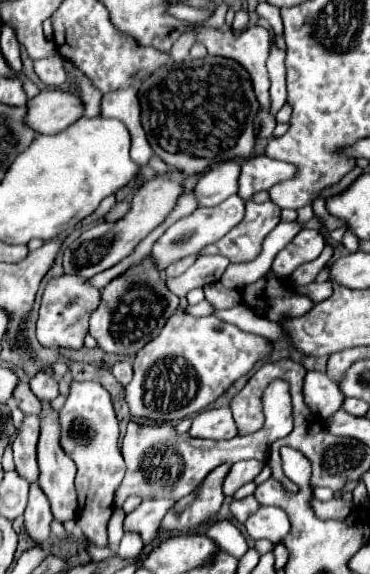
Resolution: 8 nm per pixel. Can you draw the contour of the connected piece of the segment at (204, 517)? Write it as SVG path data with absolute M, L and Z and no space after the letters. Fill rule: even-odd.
M219 465L215 471L207 475L207 479L203 479L203 483L191 495L179 499L175 507L163 517L161 527L159 527L159 537L155 537L151 545L155 545L159 539L167 535L189 533L201 525L207 525L223 503L221 483L229 467L231 465Z

